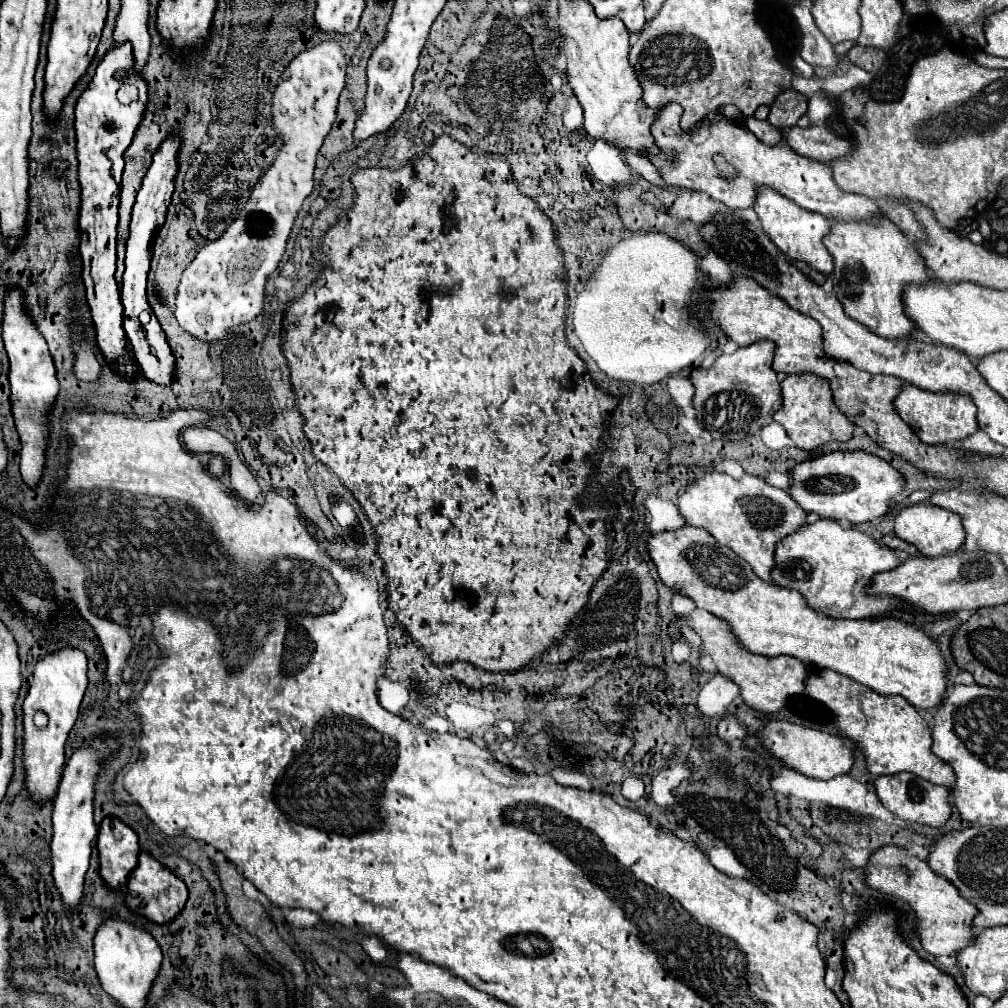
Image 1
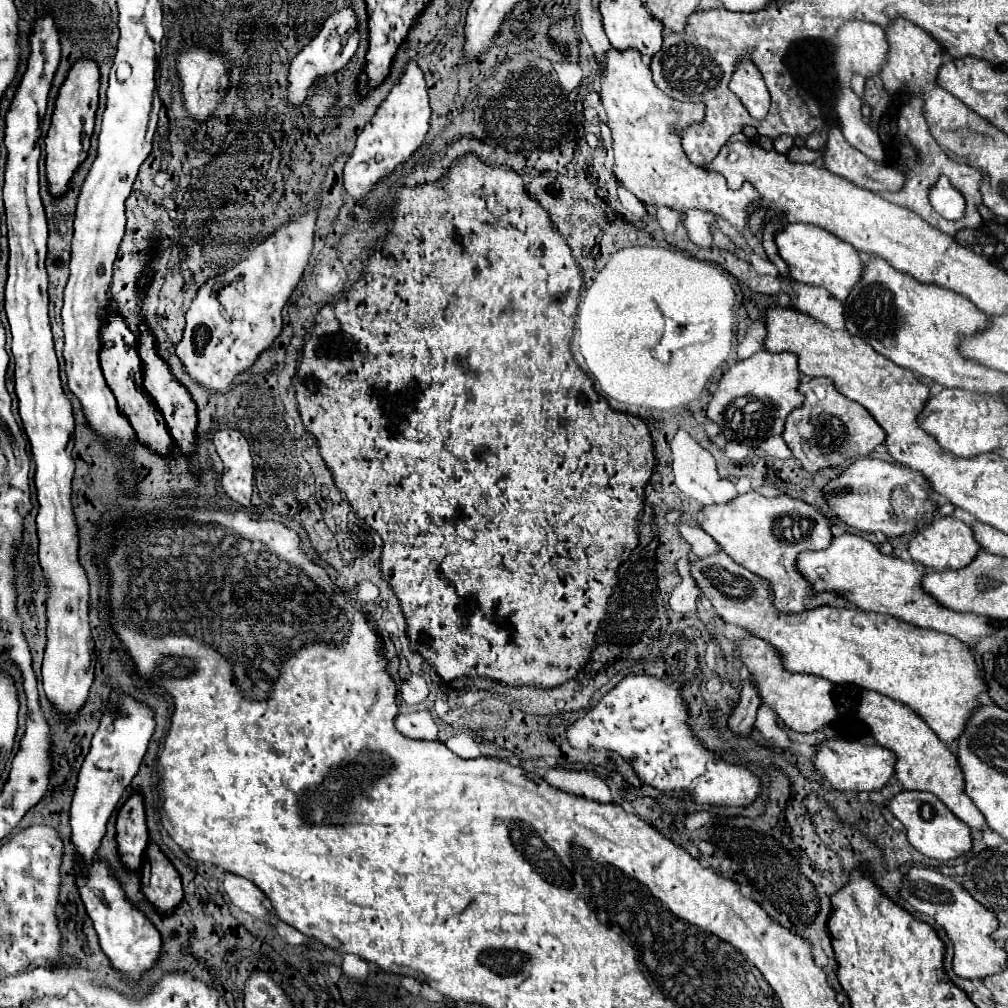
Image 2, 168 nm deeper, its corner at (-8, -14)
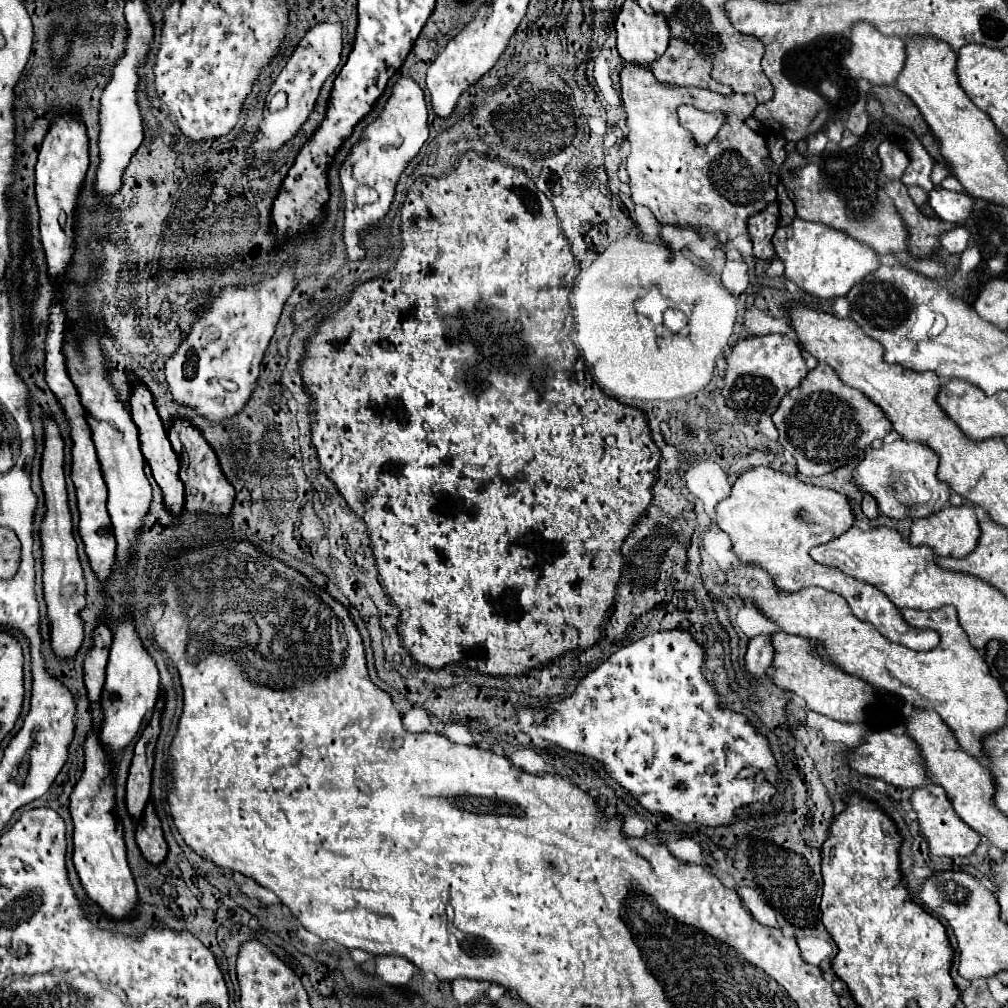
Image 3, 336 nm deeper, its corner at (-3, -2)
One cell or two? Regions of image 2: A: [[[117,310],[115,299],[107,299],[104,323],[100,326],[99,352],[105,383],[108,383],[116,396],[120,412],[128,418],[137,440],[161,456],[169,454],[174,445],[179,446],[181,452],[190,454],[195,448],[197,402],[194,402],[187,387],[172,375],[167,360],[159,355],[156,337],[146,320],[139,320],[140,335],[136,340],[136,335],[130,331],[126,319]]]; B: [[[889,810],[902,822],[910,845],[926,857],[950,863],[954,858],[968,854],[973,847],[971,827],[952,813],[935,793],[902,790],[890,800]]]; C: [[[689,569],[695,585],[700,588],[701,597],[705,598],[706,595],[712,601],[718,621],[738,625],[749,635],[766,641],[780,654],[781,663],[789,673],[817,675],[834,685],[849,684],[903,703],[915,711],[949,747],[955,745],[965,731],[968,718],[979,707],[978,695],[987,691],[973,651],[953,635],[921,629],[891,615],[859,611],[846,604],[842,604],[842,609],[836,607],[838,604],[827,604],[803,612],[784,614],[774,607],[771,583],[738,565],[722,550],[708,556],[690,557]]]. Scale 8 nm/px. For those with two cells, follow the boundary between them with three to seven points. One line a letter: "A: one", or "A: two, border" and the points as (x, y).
A: two, border (137, 340), (136, 349), (142, 368), (143, 387), (163, 416), (167, 431), (174, 444)
B: one
C: one

